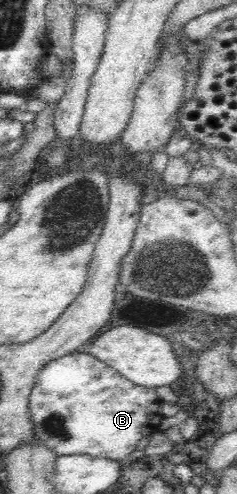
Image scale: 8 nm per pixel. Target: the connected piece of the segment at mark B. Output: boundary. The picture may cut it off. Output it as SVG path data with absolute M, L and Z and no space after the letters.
M86 348L75 350L53 360L37 375L37 383L33 387L28 405L33 422L33 437L39 438L58 456L90 455L126 463L129 455L137 449L137 443L143 437L148 438L157 432L163 421L163 416L159 413L161 400L155 390L130 383L116 370L93 357Z

